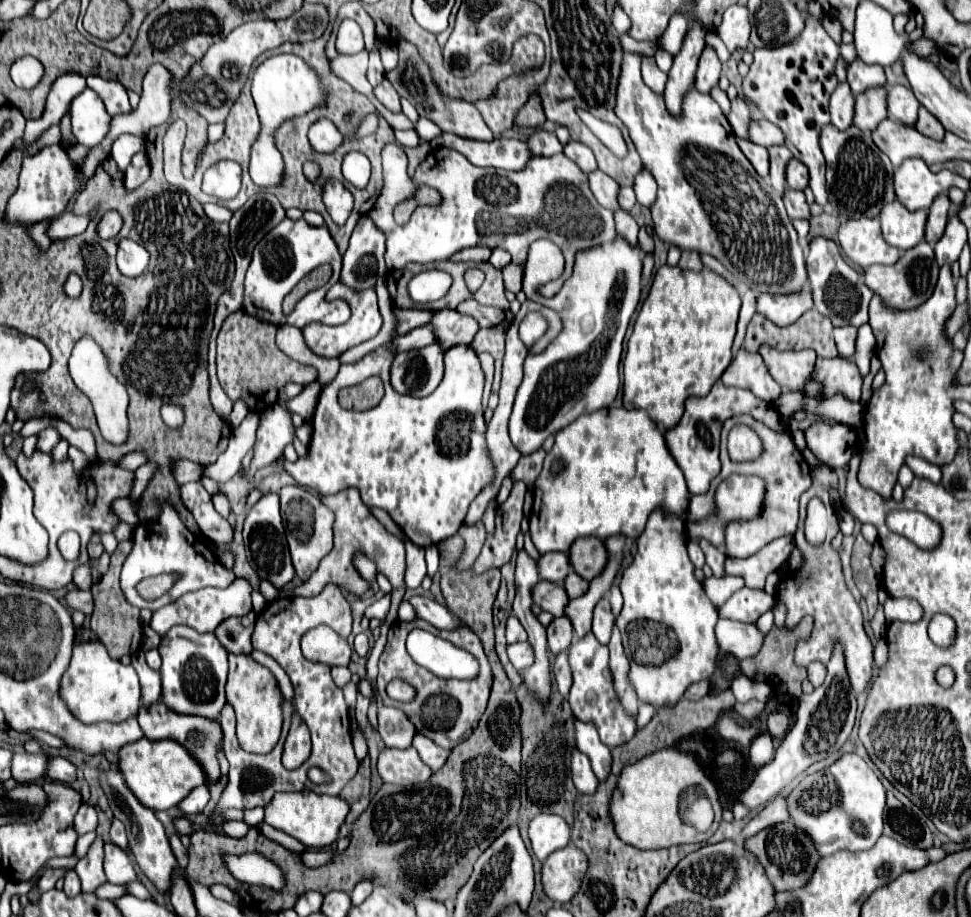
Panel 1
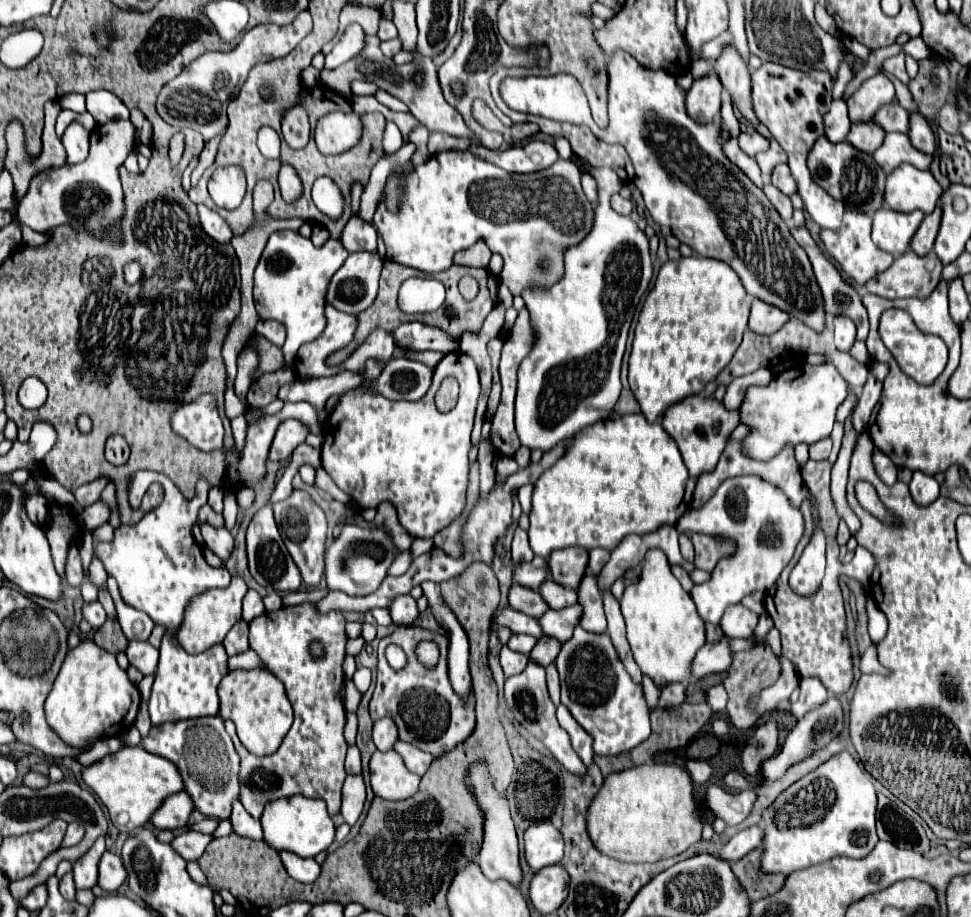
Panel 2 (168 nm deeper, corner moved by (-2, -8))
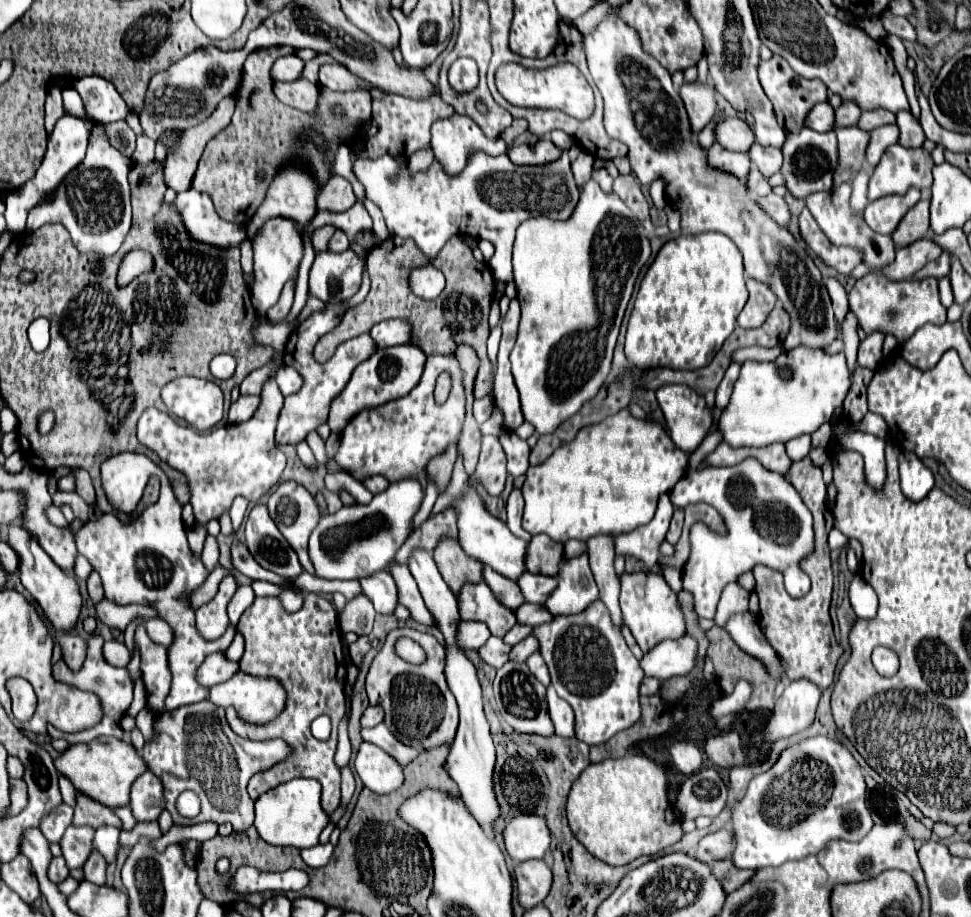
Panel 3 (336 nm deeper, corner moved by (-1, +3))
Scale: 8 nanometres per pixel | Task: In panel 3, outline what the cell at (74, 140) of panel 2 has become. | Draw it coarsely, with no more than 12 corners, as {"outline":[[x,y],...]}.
{"outline":[[56,122],[36,176],[6,198],[6,222],[22,232],[86,154],[88,124]]}

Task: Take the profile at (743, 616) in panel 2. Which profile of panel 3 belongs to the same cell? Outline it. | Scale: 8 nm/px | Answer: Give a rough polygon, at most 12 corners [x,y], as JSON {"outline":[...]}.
{"outline":[[734,614],[726,630],[732,640],[780,680],[784,666],[758,620]]}

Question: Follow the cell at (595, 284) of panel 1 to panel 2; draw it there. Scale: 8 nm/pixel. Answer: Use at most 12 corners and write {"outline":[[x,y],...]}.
{"outline":[[599,185],[565,277],[521,297],[539,333],[515,429],[549,451],[607,419],[649,239]]}

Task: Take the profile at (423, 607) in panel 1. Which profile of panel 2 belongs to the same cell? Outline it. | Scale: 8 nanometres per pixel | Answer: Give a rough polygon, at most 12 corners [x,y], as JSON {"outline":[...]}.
{"outline":[[411,595],[397,597],[391,607],[395,625],[413,625],[419,619]]}

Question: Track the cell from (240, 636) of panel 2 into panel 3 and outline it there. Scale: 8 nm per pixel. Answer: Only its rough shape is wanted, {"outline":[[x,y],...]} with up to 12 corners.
{"outline":[[236,634],[234,642],[224,652],[224,658],[238,662],[244,652],[244,638]]}

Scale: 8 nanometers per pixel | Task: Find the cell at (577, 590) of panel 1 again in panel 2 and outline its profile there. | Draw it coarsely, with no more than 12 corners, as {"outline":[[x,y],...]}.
{"outline":[[547,579],[539,593],[551,609],[577,603],[575,589]]}

